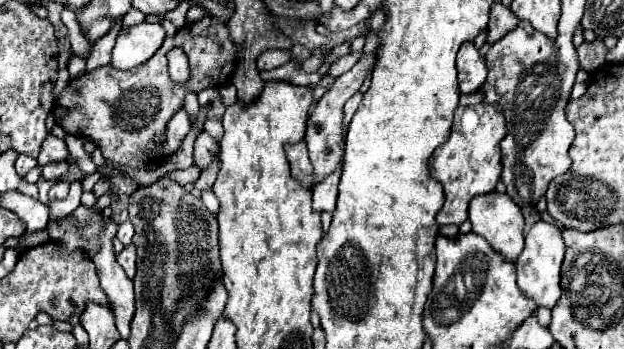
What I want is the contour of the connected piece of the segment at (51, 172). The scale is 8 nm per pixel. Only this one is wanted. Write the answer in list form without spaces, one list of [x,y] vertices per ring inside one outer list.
[[[60,161],[60,163],[50,163],[44,167],[44,175],[46,179],[52,179],[52,181],[60,181],[70,169],[70,163],[68,161]]]

